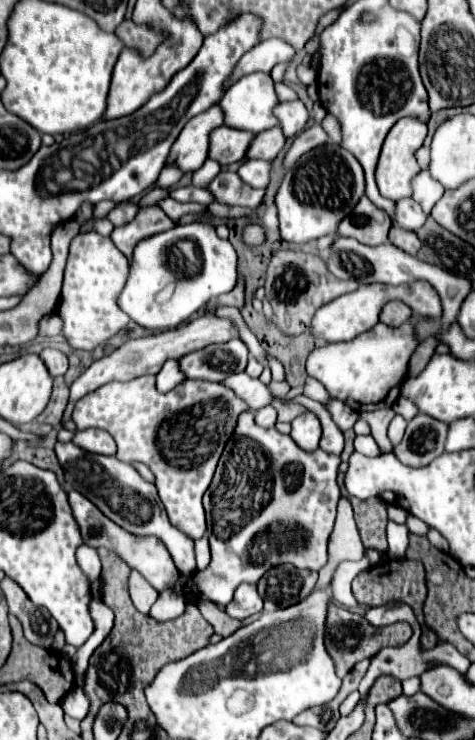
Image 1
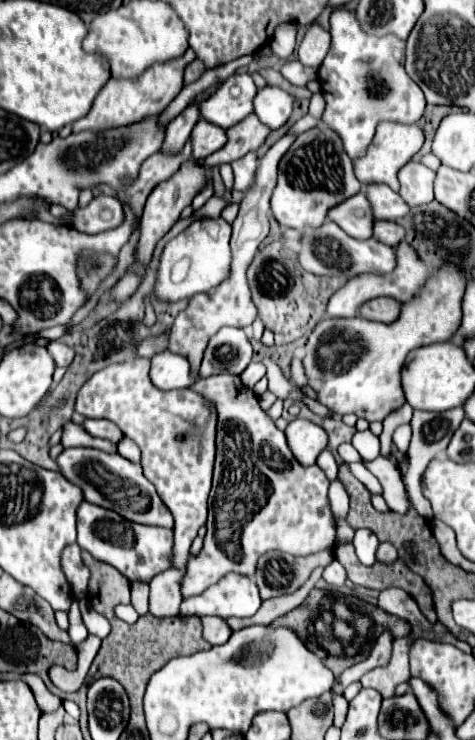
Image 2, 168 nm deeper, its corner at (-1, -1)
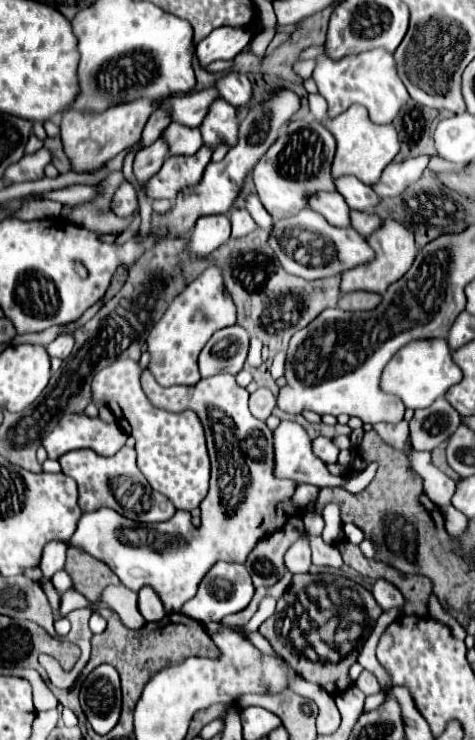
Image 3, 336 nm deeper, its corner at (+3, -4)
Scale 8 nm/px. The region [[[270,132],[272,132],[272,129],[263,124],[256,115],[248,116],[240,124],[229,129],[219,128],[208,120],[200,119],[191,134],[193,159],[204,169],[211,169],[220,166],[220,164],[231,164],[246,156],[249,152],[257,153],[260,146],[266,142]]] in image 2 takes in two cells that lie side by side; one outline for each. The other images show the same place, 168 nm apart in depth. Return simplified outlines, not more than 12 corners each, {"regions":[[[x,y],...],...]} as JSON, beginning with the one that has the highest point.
{"regions":[[[258,116],[226,129],[225,148],[201,159],[211,169],[257,153],[272,129]],[[205,119],[194,126],[195,162],[221,151],[226,129]]]}

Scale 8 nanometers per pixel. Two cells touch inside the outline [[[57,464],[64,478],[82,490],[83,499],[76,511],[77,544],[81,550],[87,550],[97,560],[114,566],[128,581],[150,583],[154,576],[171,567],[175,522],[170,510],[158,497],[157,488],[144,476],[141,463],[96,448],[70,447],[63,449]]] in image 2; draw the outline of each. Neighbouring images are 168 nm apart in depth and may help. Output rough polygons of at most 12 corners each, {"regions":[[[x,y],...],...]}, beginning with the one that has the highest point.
{"regions":[[[96,448],[57,464],[87,502],[130,522],[175,526],[141,463]],[[82,499],[77,544],[128,581],[171,567],[173,529]]]}

